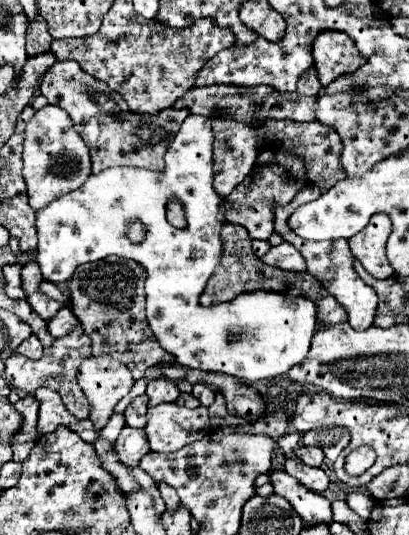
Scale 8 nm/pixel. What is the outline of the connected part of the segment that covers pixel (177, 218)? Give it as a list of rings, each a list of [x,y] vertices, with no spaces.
[[[171,200],[171,202],[169,202],[169,208],[167,208],[167,220],[169,220],[173,226],[177,226],[177,228],[185,226],[183,208],[181,208],[181,204],[179,204],[177,200]]]

